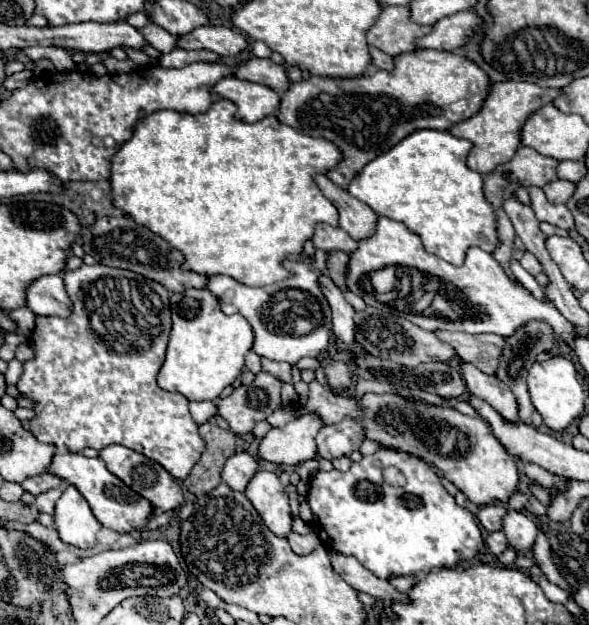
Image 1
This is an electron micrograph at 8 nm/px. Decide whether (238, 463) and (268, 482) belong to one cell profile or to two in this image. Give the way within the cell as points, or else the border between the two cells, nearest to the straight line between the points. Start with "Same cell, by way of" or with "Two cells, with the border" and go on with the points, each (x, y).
Two cells, with the border (244, 493), (244, 491), (247, 489), (247, 484), (249, 484), (251, 478), (255, 475), (255, 472), (257, 472), (258, 469)

